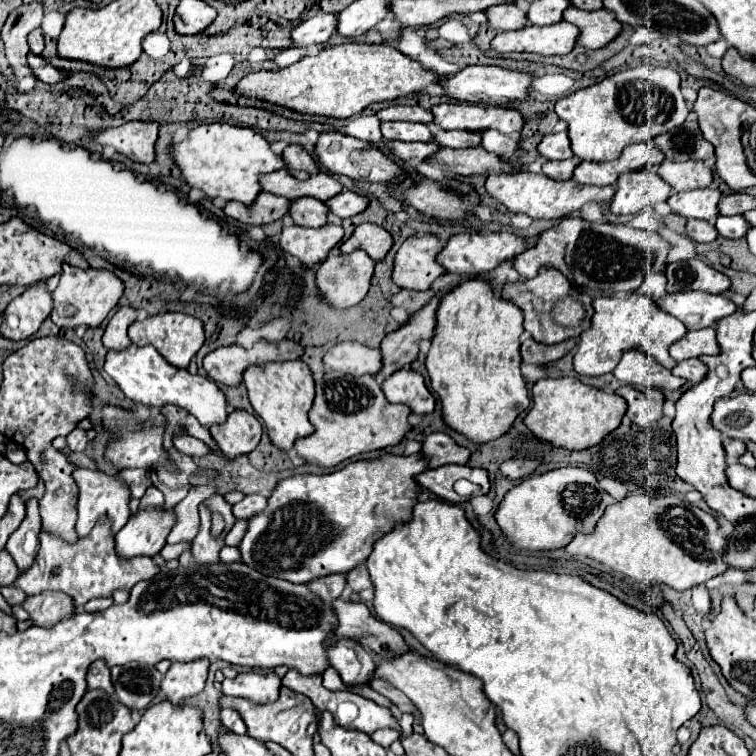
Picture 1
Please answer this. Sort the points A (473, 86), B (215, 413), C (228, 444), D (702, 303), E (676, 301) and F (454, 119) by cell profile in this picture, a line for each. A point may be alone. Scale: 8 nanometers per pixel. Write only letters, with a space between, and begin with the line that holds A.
A
B
C
D E
F

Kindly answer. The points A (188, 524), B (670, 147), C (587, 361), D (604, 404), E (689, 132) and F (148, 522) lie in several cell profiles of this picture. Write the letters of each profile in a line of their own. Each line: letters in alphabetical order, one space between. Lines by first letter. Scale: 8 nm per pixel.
A
B E
C
D
F

